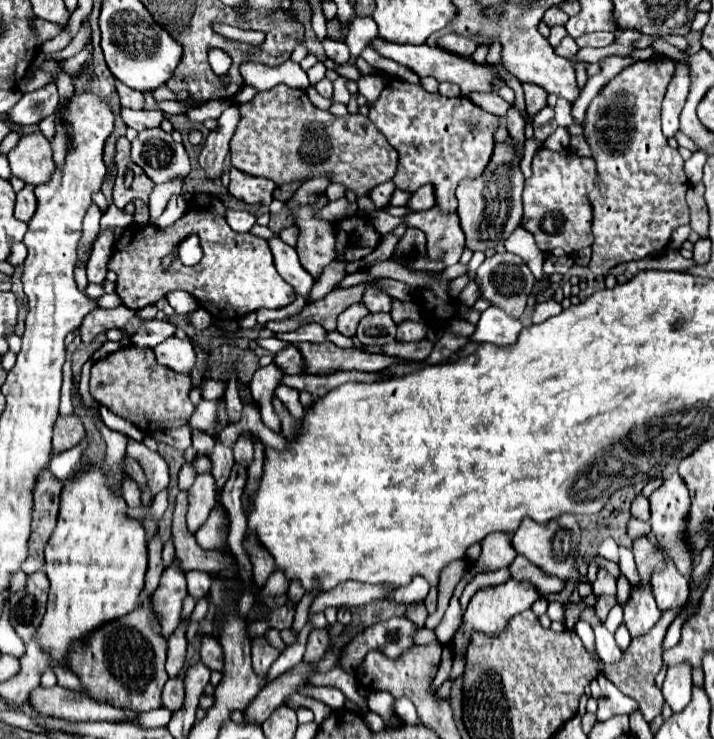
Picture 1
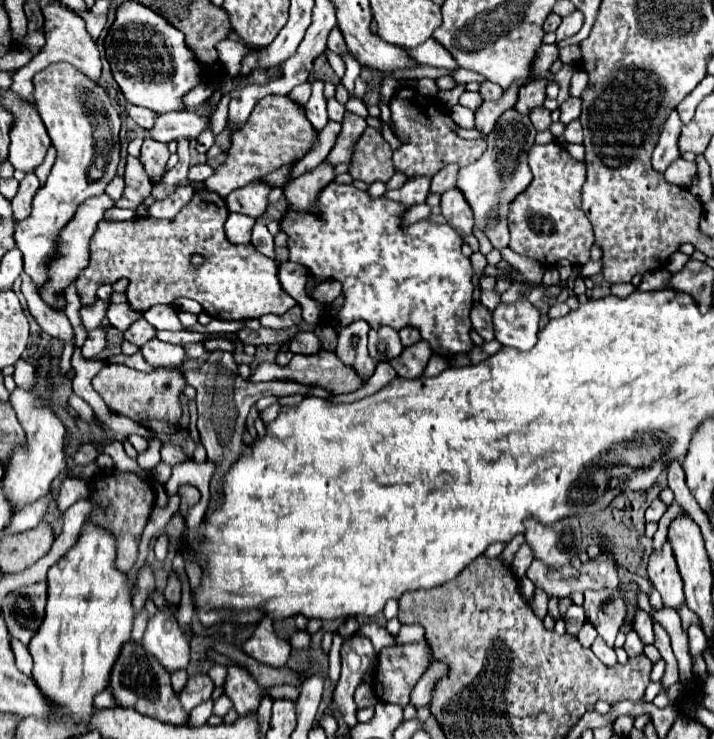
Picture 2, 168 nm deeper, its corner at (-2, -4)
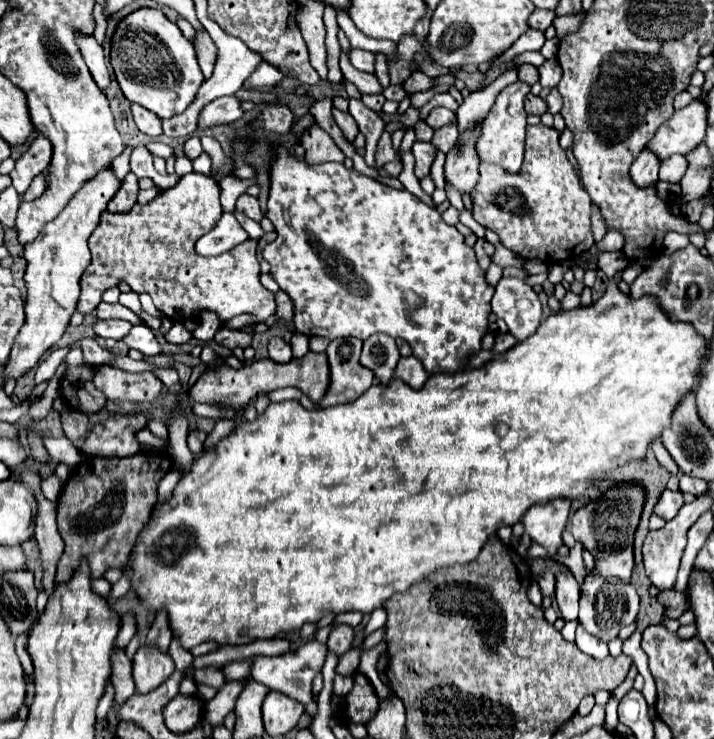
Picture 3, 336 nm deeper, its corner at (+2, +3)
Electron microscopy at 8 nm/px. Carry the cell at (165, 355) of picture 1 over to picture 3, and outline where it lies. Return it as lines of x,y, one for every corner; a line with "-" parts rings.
133,326
131,332
123,338
123,342
129,346
129,348
135,348
139,350
143,356
155,356
161,352
161,346
157,342
157,338
153,336
153,332
147,328
147,326

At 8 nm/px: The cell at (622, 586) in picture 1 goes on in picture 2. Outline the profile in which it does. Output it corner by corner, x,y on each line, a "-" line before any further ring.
635,609
633,629
641,635
641,639
643,639
645,645
653,643
653,621
651,621
651,617
643,609

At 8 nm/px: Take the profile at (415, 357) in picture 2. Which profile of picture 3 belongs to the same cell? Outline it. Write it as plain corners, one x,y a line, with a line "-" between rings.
415,356
401,358
399,364
397,364
397,368
395,368
395,376
401,378
407,386
411,386
415,390
423,388
425,382
427,382
427,378
429,378
429,374
425,372
423,364

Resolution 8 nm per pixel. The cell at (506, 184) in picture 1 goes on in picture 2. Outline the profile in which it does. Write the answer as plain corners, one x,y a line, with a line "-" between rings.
509,109
501,115
497,127
487,135
489,147
485,155
477,163
459,169
457,189
463,193
475,215
475,229
483,231
495,249
503,249
509,245
509,209
513,199
531,183
527,155
533,143
535,131
529,117
519,115
515,109

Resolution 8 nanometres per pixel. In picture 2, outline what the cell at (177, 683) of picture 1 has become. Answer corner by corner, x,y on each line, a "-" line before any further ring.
197,673
197,675
189,677
189,681
187,681
187,685
183,687
183,691
177,693
177,699
179,699
181,707
183,707
187,713
191,713
191,709
197,707
199,703
207,701
207,699
211,697
211,693
213,693
213,681
211,681
207,675

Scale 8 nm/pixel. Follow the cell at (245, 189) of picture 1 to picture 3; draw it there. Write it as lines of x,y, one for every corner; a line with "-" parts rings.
249,194
239,196
239,200
237,200
237,210
239,210
239,212
243,212
245,216
249,216
249,218
251,218
251,220
255,220
255,222
261,222
261,218
263,218
257,198
251,198

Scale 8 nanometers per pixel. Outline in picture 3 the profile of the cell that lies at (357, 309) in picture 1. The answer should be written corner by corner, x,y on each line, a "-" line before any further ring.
335,340
327,348
329,392
317,402
317,408
329,408
357,400
375,380
367,368
361,368
361,340

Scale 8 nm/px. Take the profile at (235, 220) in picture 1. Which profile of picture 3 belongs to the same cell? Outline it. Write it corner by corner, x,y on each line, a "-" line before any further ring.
223,214
221,220
217,222
217,226
197,240
197,252
201,256
217,256
217,254
223,254
223,252
231,250
233,246
245,242
247,238
249,236
241,228
241,224
231,214

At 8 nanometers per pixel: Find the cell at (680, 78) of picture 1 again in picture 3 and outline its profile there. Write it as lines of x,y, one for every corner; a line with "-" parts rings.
643,150
643,154
631,164
631,180
635,186
639,188
649,188
653,184
657,184
657,170
659,170
659,160
657,156
653,156
649,150

